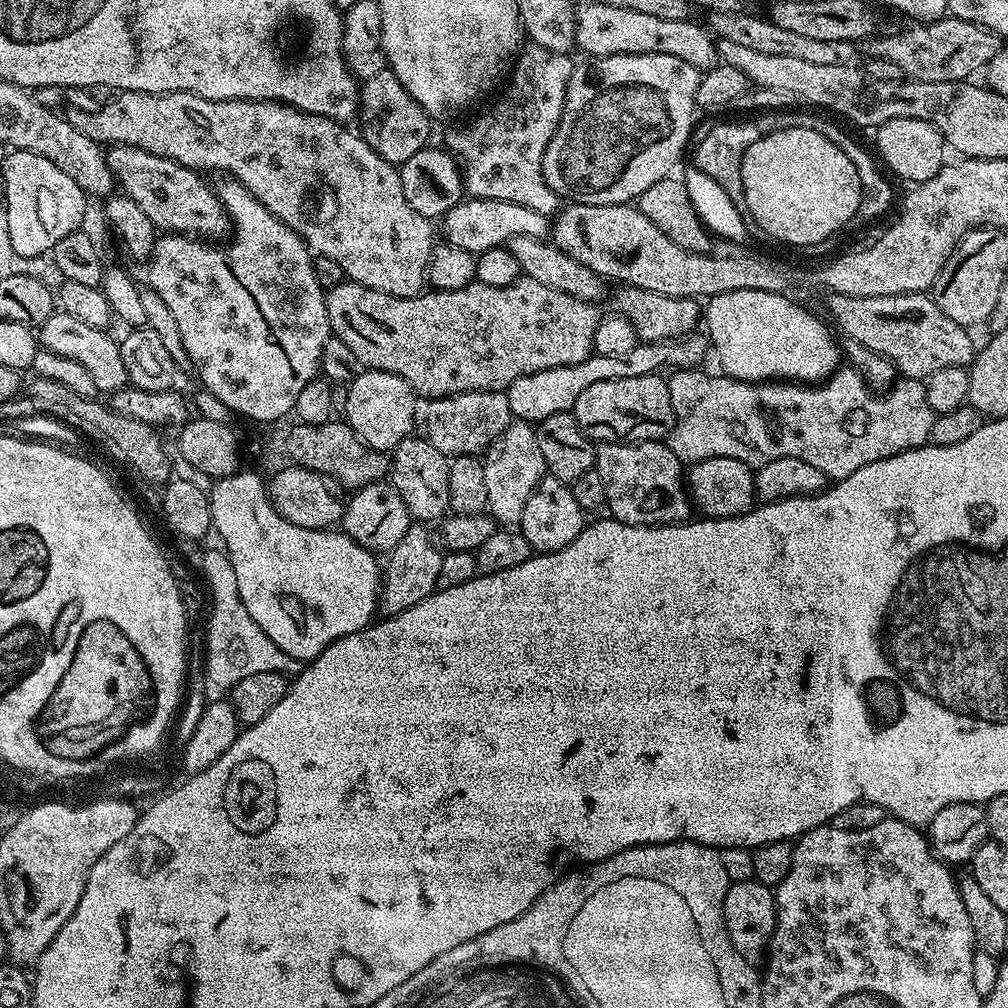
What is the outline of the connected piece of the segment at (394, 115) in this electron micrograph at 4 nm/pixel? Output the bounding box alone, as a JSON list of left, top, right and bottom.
[358,66,434,164]

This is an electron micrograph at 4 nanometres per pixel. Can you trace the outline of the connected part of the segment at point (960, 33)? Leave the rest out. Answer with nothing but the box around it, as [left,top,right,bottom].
[862,14,1002,82]

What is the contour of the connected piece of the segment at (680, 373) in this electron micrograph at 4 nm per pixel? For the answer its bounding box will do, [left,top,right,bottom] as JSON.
[666,366,934,482]

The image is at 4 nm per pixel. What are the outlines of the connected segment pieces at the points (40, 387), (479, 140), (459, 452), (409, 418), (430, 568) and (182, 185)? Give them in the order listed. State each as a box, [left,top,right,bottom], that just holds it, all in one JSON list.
[[22,375,173,486],[447,42,574,217],[422,391,513,457],[343,368,418,454],[378,523,444,617],[106,144,229,242]]

